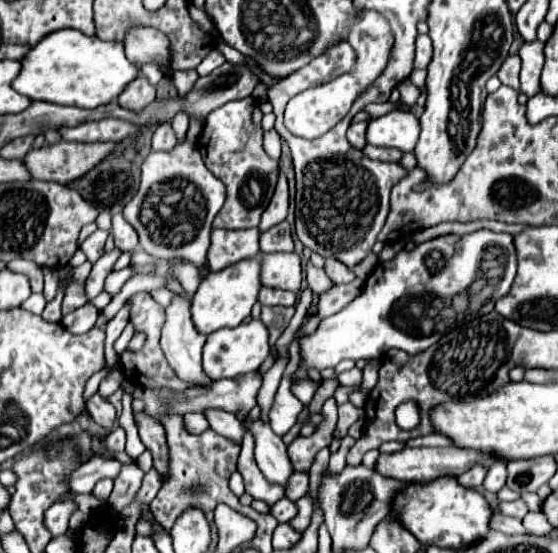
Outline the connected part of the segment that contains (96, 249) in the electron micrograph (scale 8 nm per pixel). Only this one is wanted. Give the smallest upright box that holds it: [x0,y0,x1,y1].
[80,229,108,263]

